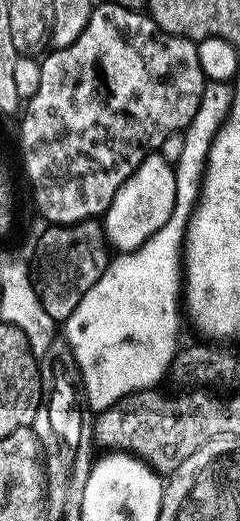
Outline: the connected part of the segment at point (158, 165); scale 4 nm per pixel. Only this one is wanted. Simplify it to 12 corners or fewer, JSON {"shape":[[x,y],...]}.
{"shape":[[159,152],[102,215],[107,245],[137,250],[170,220],[176,171]]}

